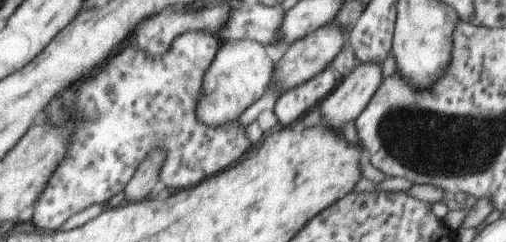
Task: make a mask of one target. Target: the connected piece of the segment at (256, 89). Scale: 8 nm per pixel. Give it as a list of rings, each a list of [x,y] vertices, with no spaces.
[[[251,39],[223,41],[220,54],[209,70],[205,97],[201,99],[201,123],[221,127],[237,121],[249,107],[260,102],[276,78],[278,60],[273,51],[260,41]]]

